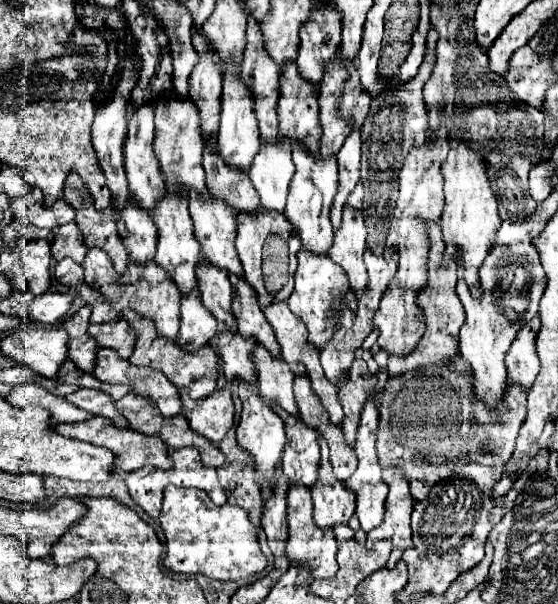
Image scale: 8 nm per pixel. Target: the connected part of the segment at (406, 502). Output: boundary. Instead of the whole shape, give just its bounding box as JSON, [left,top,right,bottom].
[370,469,414,569]

